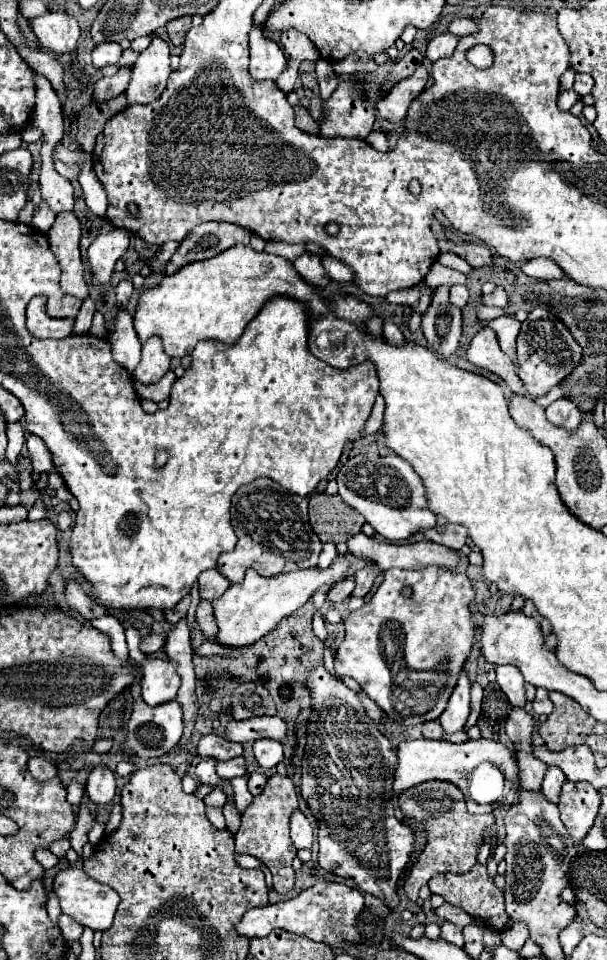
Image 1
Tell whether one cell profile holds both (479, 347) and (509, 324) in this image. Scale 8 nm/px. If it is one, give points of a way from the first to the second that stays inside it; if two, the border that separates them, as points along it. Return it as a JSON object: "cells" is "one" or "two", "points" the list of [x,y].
{"cells":"two","points":[[485,326],[489,327],[490,329],[492,329],[492,331],[494,331],[496,337],[498,338],[500,349],[515,364],[517,364]]}

